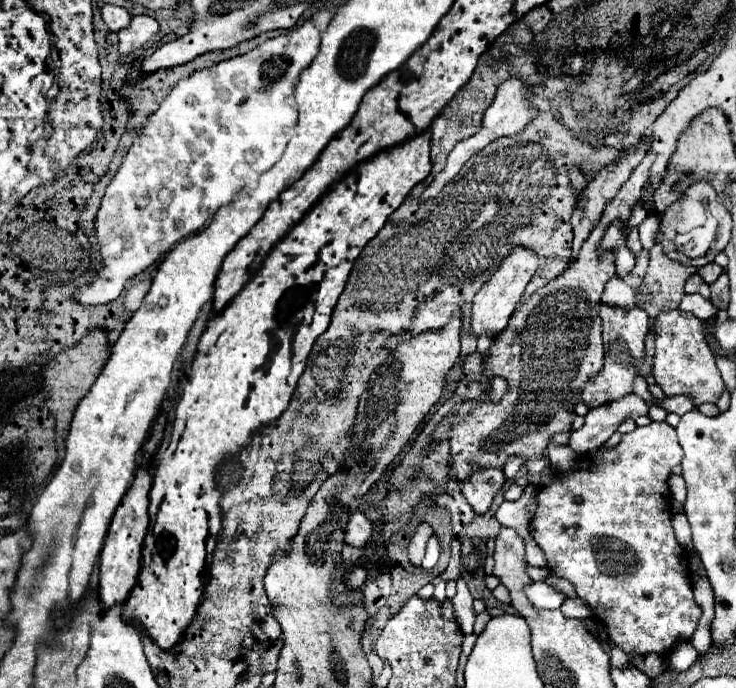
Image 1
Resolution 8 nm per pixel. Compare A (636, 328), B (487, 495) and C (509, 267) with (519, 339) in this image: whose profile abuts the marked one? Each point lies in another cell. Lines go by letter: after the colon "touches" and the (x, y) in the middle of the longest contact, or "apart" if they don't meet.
A: touches (602, 344)
B: touches (479, 467)
C: touches (508, 321)

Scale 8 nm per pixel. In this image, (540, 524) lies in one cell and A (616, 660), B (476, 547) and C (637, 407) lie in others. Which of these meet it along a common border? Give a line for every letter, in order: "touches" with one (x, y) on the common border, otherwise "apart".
A: touches (620, 649)
B: apart
C: touches (591, 450)

